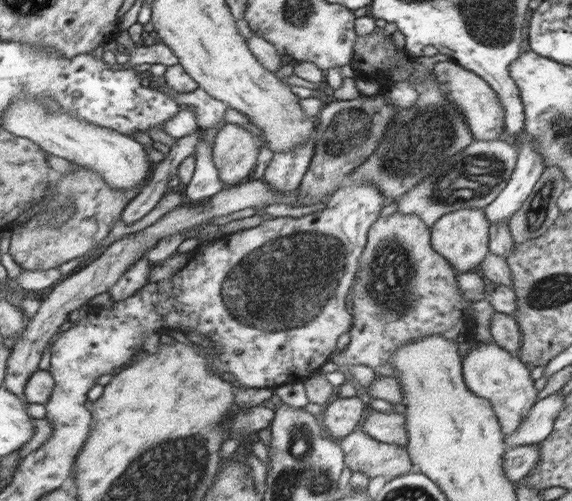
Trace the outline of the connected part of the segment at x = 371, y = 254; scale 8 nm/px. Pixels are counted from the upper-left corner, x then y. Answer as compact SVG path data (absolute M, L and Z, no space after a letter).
M396 211L388 216L379 216L370 227L366 246L363 246L362 254L359 256L355 286L352 286L353 324L347 332L349 342L343 351L335 353L335 358L331 358L331 362L342 371L347 367L351 367L351 370L362 368L373 371L375 378L396 378L394 368L390 366L391 353L403 343L431 333L455 341L458 334L471 329L471 322L467 318L471 318L473 314L473 309L469 308L469 300L465 300L463 294L457 290L456 276L457 273L446 259L433 248L429 248L429 230L422 219L415 214L403 216Z

